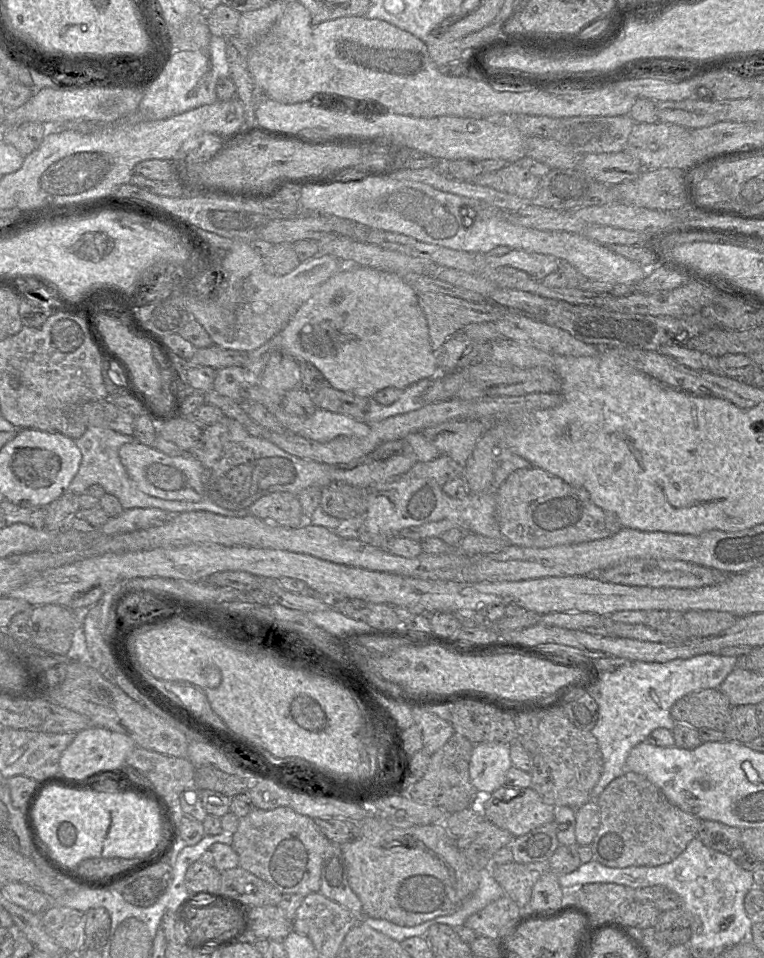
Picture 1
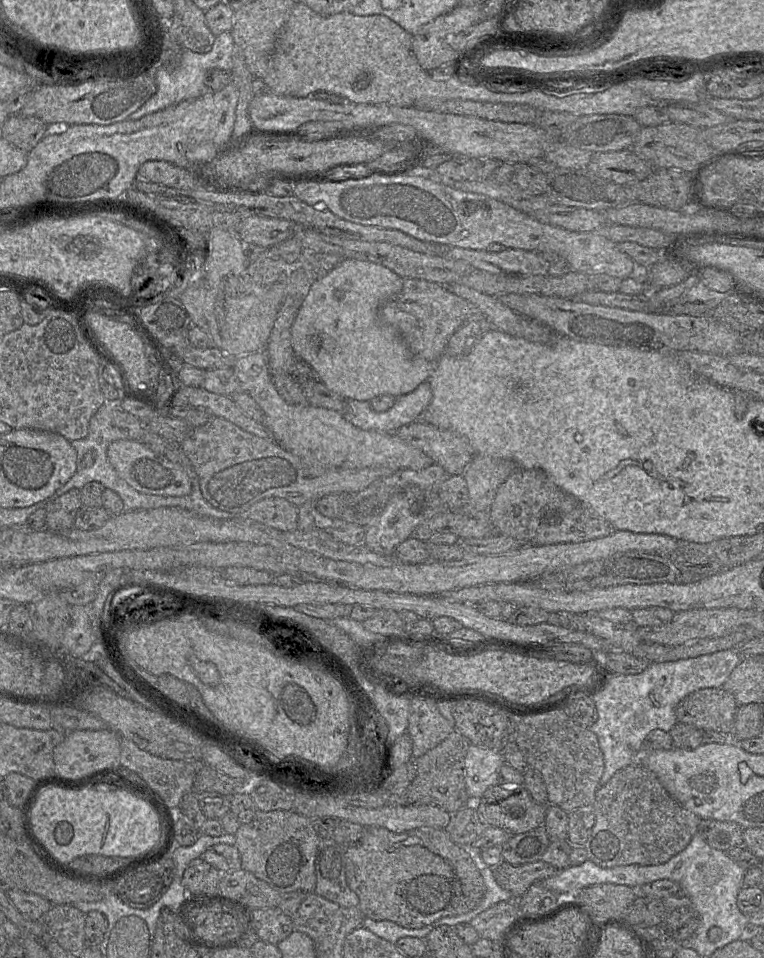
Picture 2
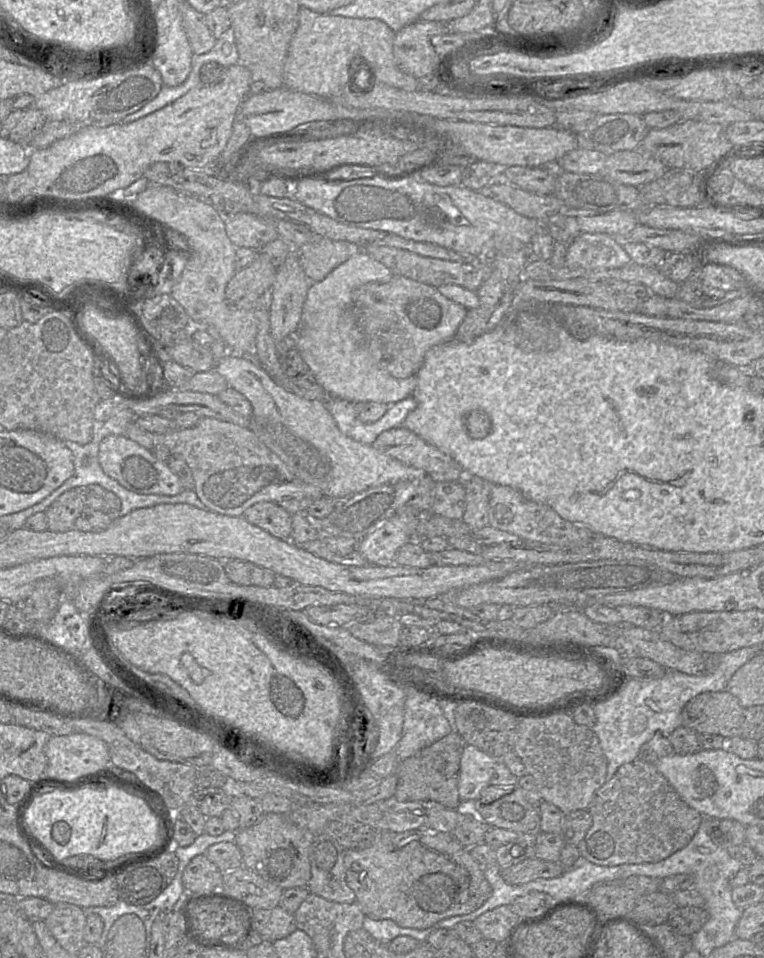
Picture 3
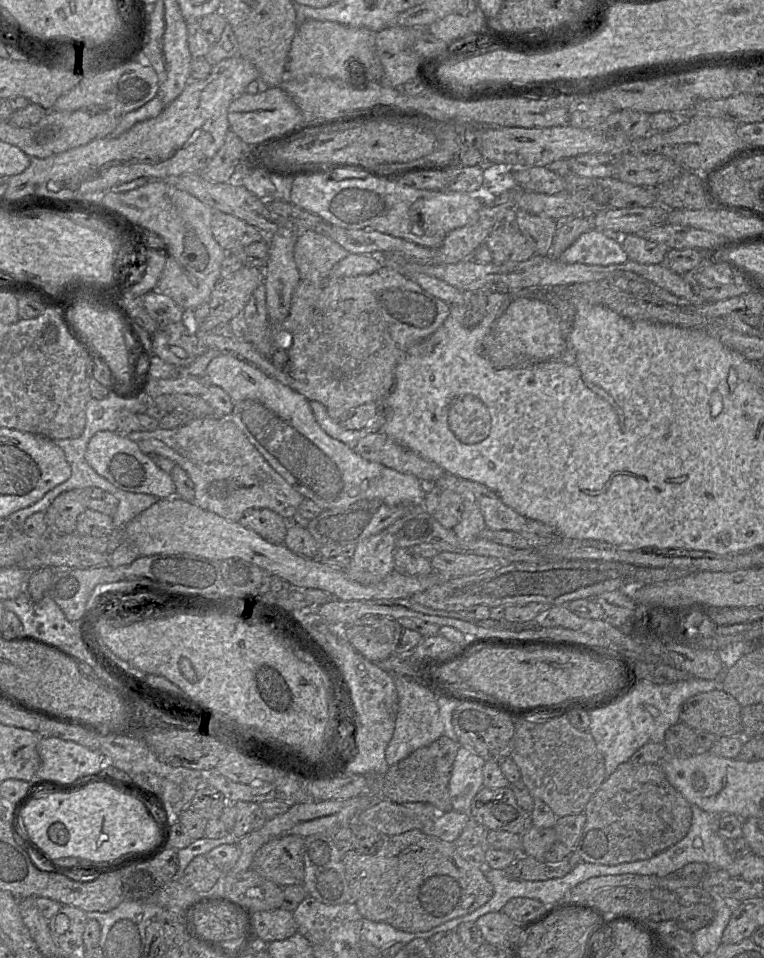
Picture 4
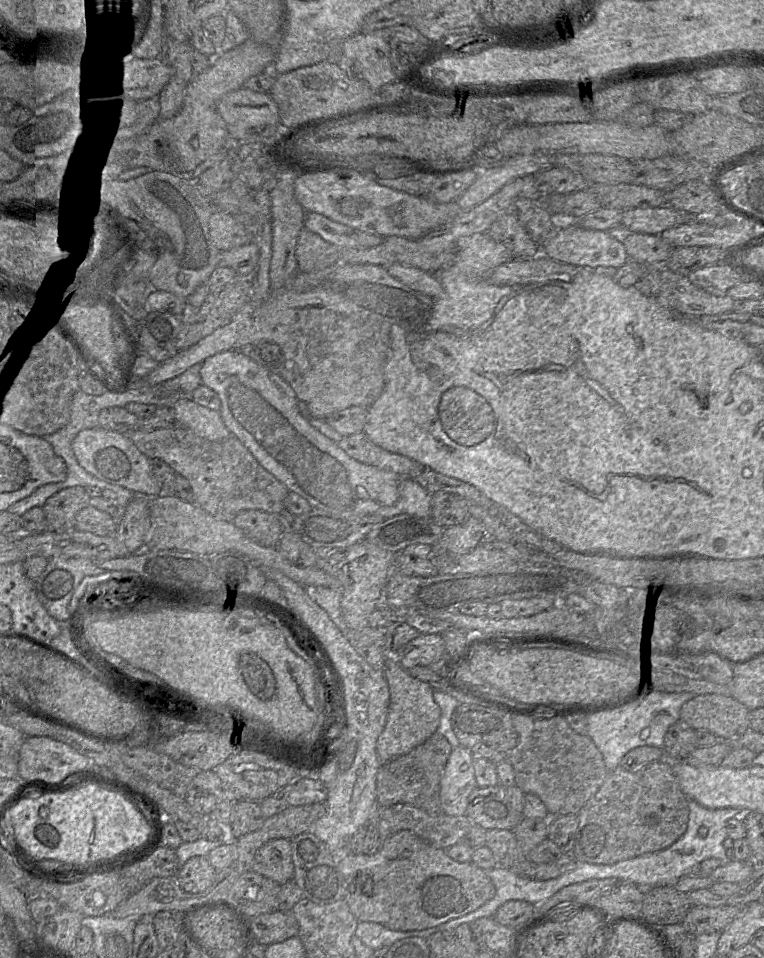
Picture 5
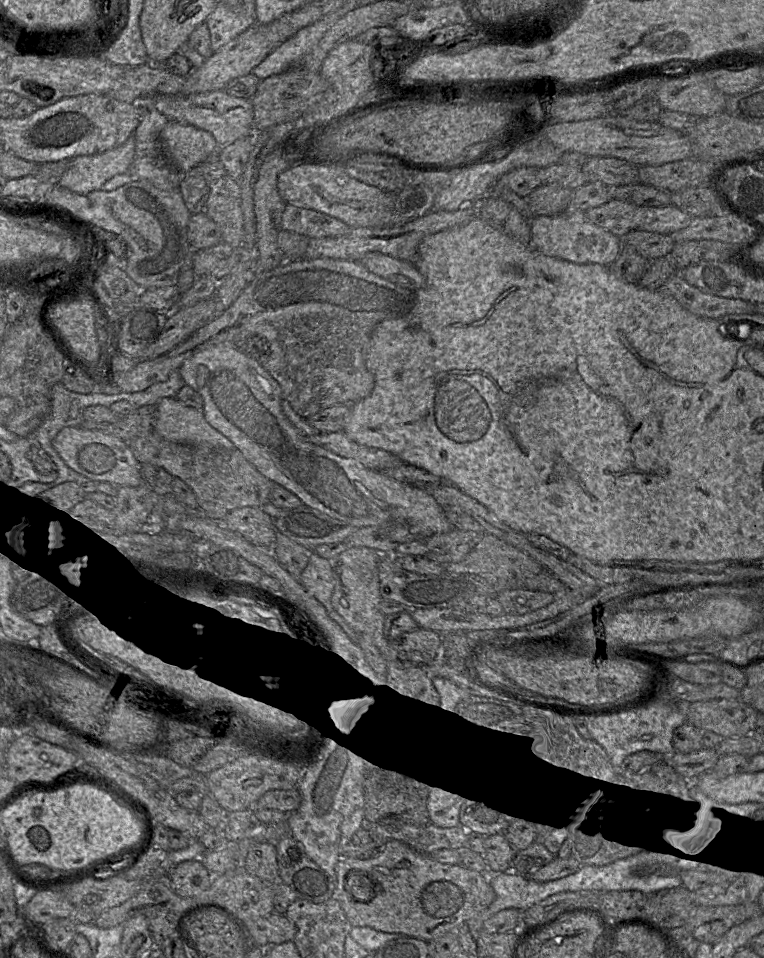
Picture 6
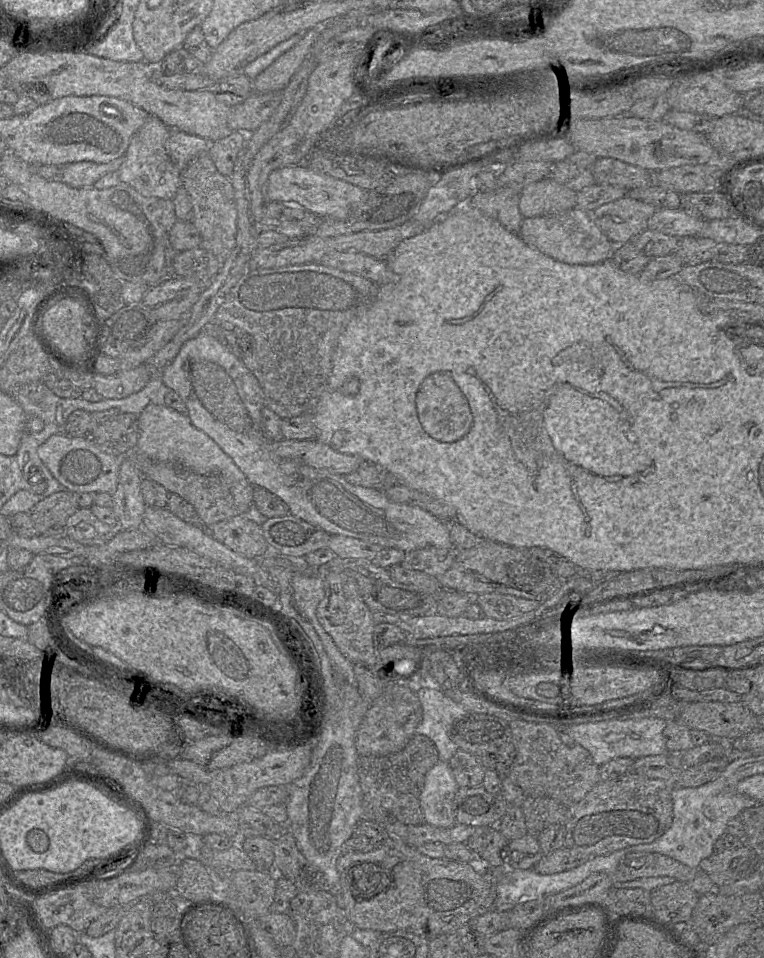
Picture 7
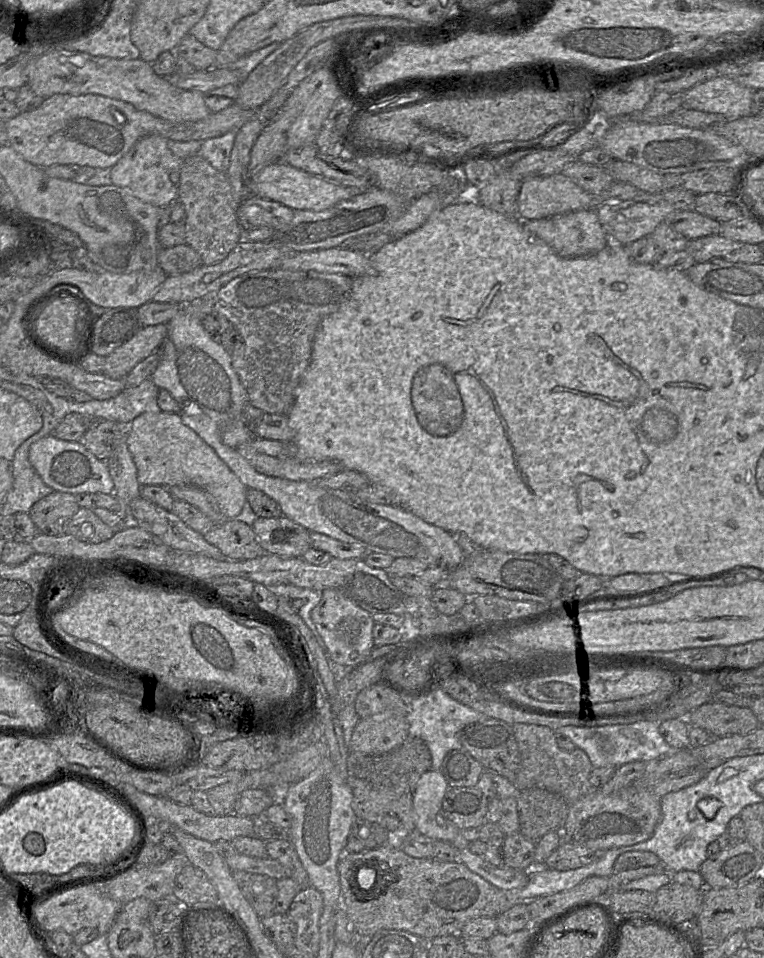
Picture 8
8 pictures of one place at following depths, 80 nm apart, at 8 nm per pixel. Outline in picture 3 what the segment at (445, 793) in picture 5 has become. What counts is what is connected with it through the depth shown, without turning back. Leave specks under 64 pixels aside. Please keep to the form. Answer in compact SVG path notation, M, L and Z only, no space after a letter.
M467 744L462 752L459 774L459 797L463 805L470 805L481 791L490 785L492 768L499 761L477 747Z

